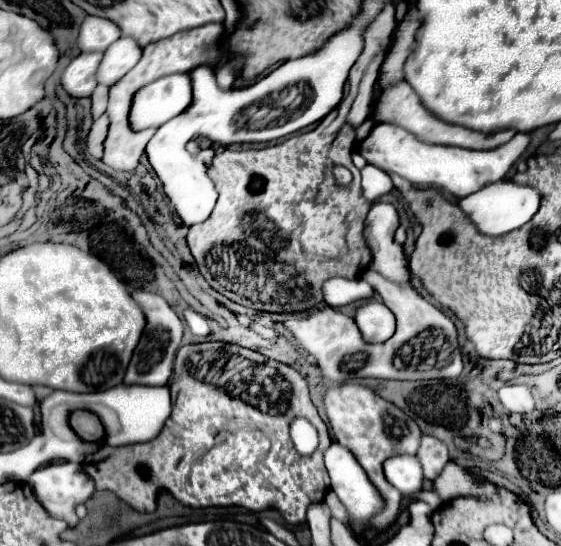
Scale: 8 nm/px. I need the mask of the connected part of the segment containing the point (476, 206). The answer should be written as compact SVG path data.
M498 181L496 185L484 187L480 193L472 193L472 197L460 199L460 207L482 233L496 237L528 223L540 207L540 195L532 187L520 187L512 181Z

